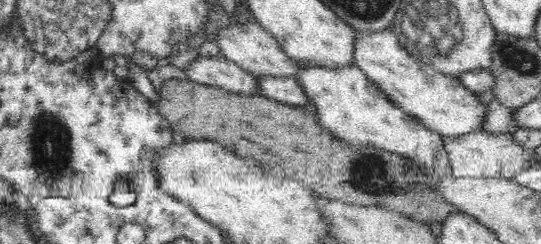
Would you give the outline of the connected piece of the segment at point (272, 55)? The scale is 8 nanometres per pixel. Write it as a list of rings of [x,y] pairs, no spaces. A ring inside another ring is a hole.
[[[235,22],[230,28],[220,30],[215,43],[224,58],[234,61],[242,69],[258,76],[273,76],[274,78],[295,78],[300,74],[296,61],[288,56],[280,41],[274,38],[260,23],[241,24]]]

